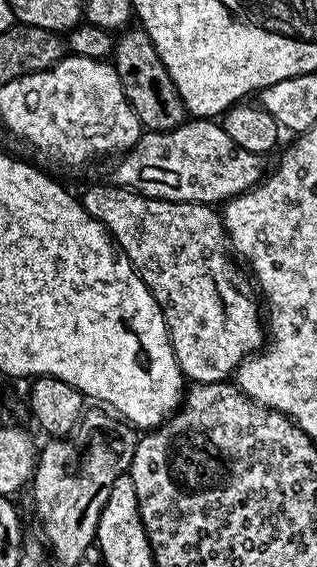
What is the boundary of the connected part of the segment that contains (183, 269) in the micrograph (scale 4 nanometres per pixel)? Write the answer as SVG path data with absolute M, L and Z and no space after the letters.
M110 181L88 188L86 192L81 192L80 198L83 209L106 226L118 248L126 254L128 261L161 307L174 356L183 376L191 384L229 380L245 359L262 350L263 316L262 319L258 316L258 307L245 291L246 283L242 280L241 273L234 268L235 260L228 254L223 216L219 212L217 215L213 206L205 203L173 203L167 199L149 199L139 191L119 187Z

